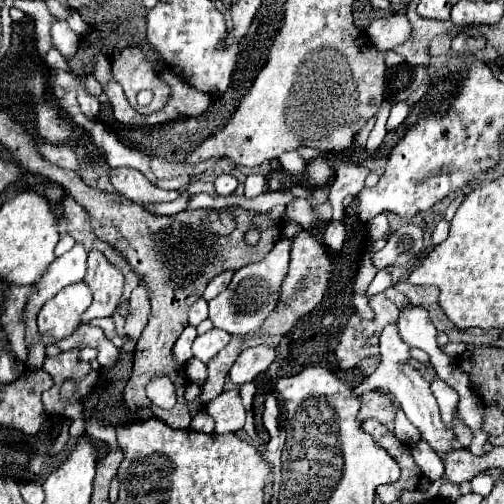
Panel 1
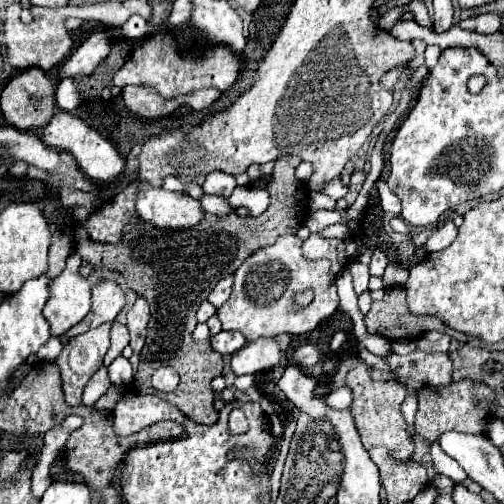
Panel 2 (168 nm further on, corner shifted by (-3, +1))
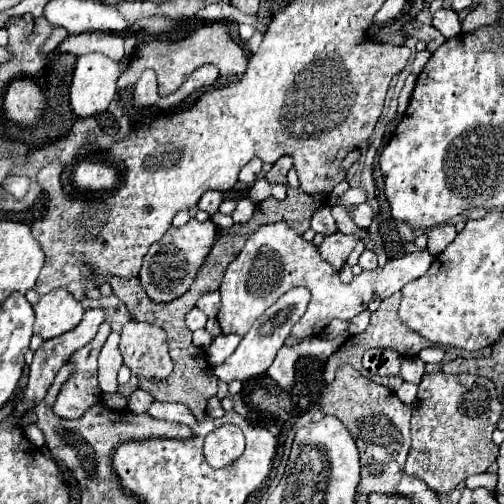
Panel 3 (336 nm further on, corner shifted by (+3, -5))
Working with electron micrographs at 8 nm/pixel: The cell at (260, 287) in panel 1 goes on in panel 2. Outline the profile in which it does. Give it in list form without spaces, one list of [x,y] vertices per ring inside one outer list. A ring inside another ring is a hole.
[[[280,235],[274,245],[260,247],[252,253],[234,273],[232,295],[216,311],[222,321],[222,329],[240,331],[248,341],[270,335],[280,337],[282,333],[302,335],[316,329],[316,325],[330,317],[338,309],[336,277],[330,273],[330,261],[306,259],[302,255],[302,239],[298,235]],[[314,289],[314,301],[300,311],[292,311],[290,303],[298,291]]]

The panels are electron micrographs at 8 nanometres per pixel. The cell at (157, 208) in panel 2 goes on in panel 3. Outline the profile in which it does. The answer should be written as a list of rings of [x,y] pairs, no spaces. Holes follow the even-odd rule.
[[[190,219],[184,227],[170,227],[164,237],[150,247],[150,251],[144,257],[142,269],[140,269],[140,283],[146,289],[148,297],[156,303],[166,303],[176,297],[180,297],[194,281],[196,271],[202,267],[210,245],[214,243],[218,229],[216,225],[208,221],[196,221]],[[174,249],[174,251],[172,251]]]

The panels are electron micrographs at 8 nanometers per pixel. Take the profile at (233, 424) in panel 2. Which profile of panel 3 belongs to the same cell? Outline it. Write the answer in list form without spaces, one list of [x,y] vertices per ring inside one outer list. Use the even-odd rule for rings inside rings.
[[[236,425],[214,429],[204,441],[204,457],[212,467],[226,467],[244,451],[244,433]]]

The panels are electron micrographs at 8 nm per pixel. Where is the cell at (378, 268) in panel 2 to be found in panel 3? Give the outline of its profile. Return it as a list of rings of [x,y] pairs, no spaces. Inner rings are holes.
[[[364,251],[362,255],[360,255],[360,267],[364,269],[364,271],[372,271],[372,269],[376,269],[376,265],[378,265],[378,257],[376,257],[376,253],[374,251]]]

